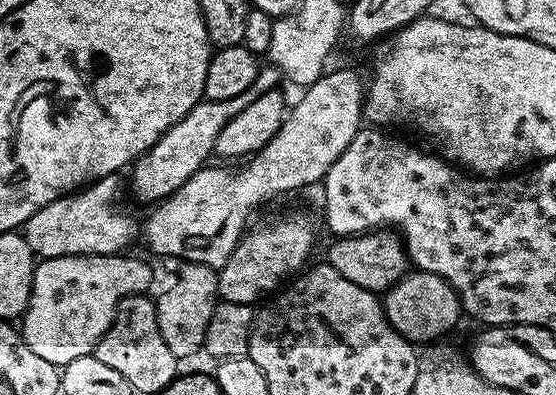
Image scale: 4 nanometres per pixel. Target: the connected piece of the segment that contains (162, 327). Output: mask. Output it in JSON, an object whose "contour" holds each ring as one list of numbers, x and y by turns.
{"contour":[[167,258,162,264,170,282,155,298,158,330,161,331,166,346,175,358,183,360,204,349,204,338,208,332,209,321,219,303,218,273,216,269,204,264,189,263,181,259]]}

